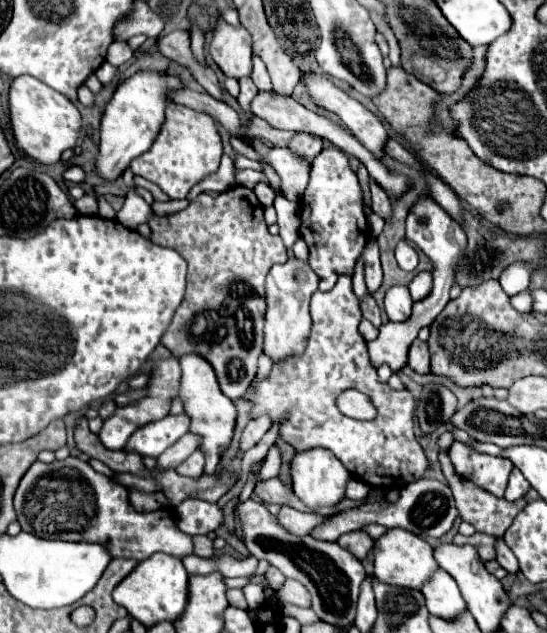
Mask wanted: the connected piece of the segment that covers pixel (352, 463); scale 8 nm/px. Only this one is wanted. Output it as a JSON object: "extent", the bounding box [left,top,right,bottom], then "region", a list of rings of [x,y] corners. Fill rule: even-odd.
{"extent":[245,274,431,490],"region":[[[341,274],[337,284],[333,286],[333,290],[329,292],[315,292],[311,298],[311,318],[313,318],[313,328],[311,328],[311,336],[309,336],[309,344],[307,350],[301,356],[295,358],[287,358],[287,362],[283,362],[281,366],[273,366],[269,378],[265,378],[261,384],[247,390],[245,396],[253,396],[253,412],[251,416],[257,418],[261,414],[269,414],[273,420],[281,418],[285,412],[291,414],[291,420],[283,422],[279,434],[297,450],[297,452],[305,452],[311,448],[327,448],[331,450],[351,472],[353,478],[363,480],[365,484],[369,484],[371,488],[377,490],[401,490],[403,486],[417,482],[423,478],[423,474],[431,468],[431,462],[427,458],[427,454],[423,452],[421,444],[415,438],[413,432],[413,416],[415,416],[415,400],[413,394],[409,390],[391,390],[387,384],[377,380],[377,370],[367,362],[367,348],[365,348],[365,340],[359,334],[357,326],[361,320],[361,310],[359,310],[359,302],[351,290],[351,276]],[[355,388],[363,394],[367,394],[373,402],[373,406],[377,408],[377,416],[369,422],[361,422],[361,420],[353,420],[347,418],[339,412],[335,400],[343,390]]]}

